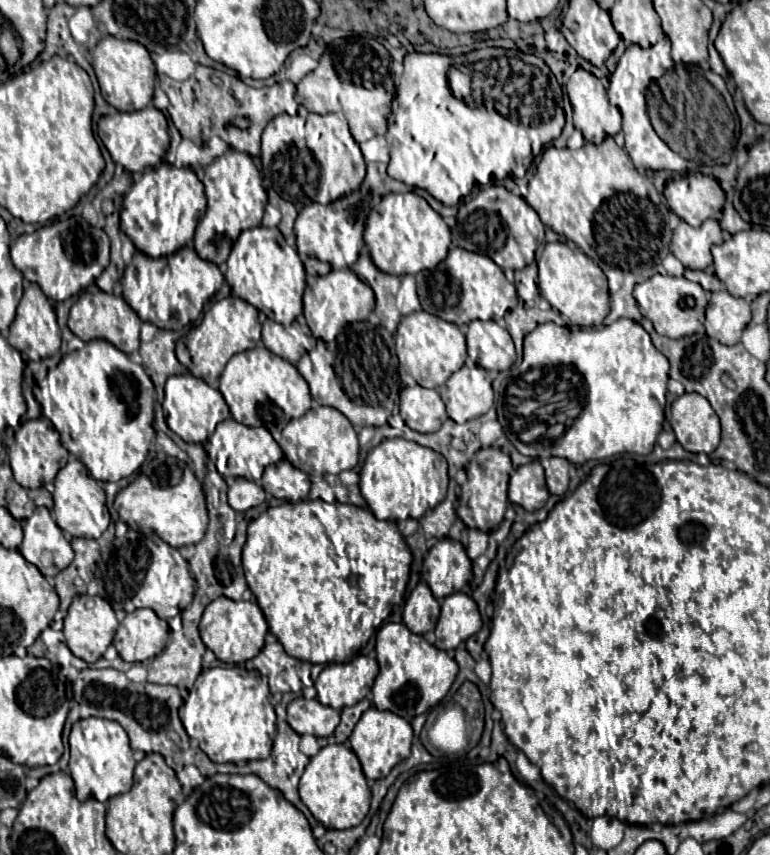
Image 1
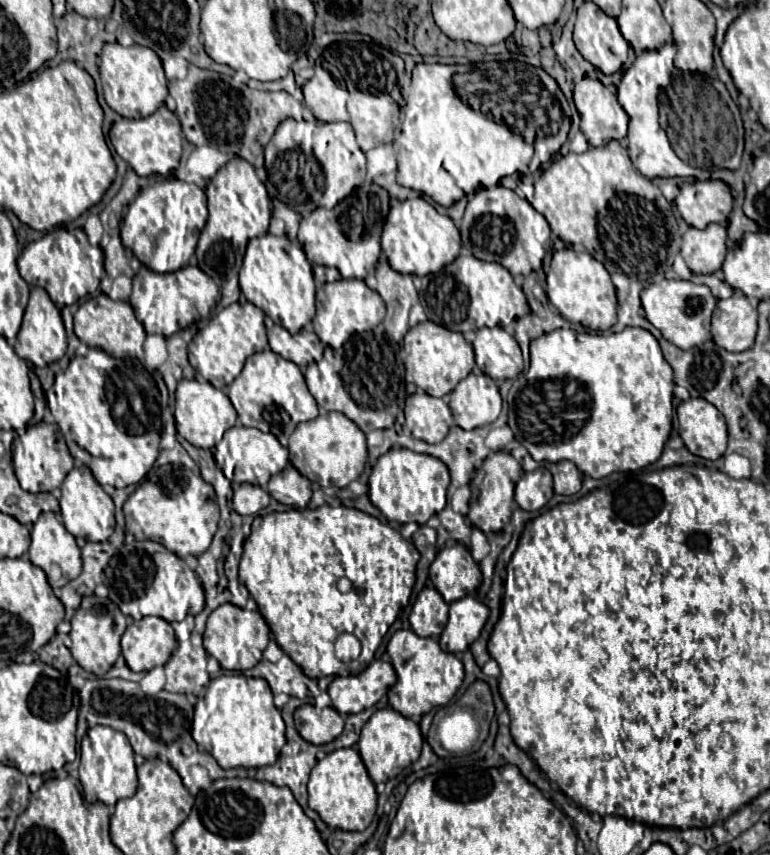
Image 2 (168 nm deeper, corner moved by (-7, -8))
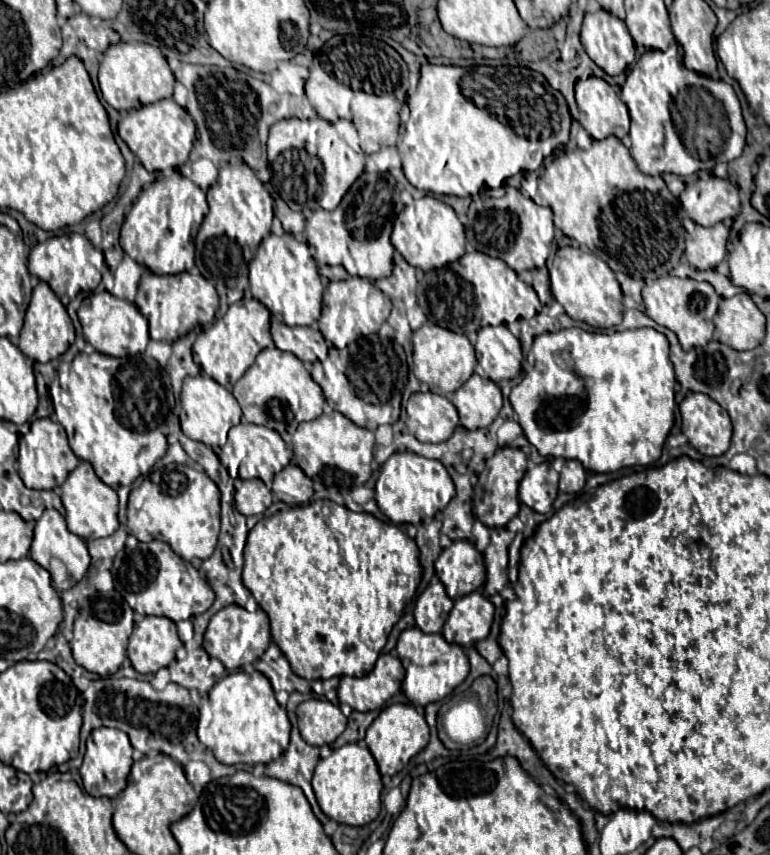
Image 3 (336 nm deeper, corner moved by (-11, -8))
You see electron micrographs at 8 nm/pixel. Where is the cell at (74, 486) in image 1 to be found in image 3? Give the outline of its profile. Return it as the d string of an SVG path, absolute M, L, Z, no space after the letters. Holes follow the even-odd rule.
M81 461L77 465L77 469L73 473L69 473L65 483L61 485L61 501L63 501L65 508L65 519L67 519L69 531L83 537L83 539L109 537L119 527L117 517L119 510L118 495L95 475L91 463L87 463L87 461Z

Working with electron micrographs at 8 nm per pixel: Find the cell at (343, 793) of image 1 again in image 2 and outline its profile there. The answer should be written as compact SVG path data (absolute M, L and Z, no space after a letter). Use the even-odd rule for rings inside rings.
M337 749L313 767L309 779L309 807L317 811L331 829L365 831L369 827L377 809L377 793L355 749Z

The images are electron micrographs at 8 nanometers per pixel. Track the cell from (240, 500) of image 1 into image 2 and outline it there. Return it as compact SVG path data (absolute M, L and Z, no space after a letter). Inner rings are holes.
M241 483L235 485L235 495L233 495L233 509L239 515L255 515L259 513L263 507L267 507L271 501L269 493L263 491L257 485L249 485L249 483Z

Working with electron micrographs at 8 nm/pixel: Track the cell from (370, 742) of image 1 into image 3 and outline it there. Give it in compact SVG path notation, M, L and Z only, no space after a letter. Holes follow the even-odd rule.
M395 703L385 707L379 717L373 721L373 725L367 729L365 743L369 751L373 753L381 775L395 775L399 773L411 757L415 757L427 743L429 743L429 725L421 713L413 705L403 705Z

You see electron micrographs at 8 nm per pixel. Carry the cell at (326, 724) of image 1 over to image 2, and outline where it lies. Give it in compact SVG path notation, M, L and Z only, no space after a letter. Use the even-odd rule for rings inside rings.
M301 705L295 711L295 725L299 735L313 745L325 745L343 731L343 719L333 707L315 709L313 705Z

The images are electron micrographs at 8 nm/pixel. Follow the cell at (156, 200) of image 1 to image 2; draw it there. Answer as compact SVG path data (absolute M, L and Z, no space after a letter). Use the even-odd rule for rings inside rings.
M165 179L145 187L127 207L121 223L121 241L133 255L157 273L169 273L189 263L207 223L207 195L193 183Z

